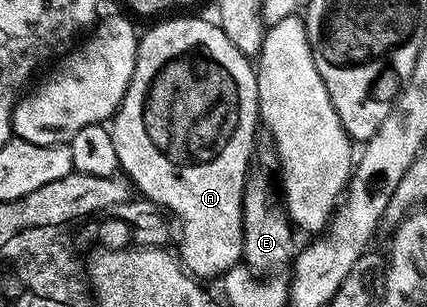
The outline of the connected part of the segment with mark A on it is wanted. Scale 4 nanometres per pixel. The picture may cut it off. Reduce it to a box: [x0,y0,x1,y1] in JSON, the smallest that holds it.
[109,18,260,280]

